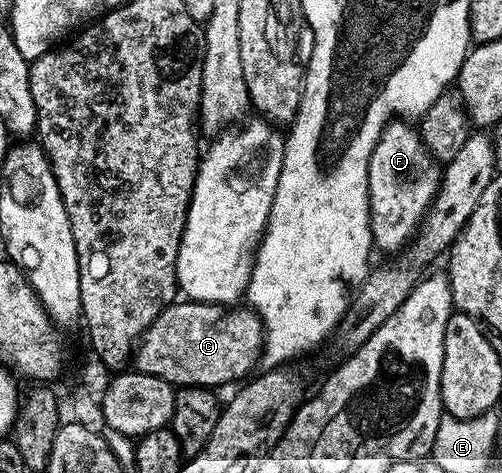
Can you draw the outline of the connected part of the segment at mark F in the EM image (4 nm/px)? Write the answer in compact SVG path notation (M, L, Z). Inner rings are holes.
M393 120L382 130L375 148L371 152L369 161L369 227L373 233L373 245L379 251L386 250L389 256L396 255L409 245L414 234L417 233L424 217L429 213L434 191L421 190L415 194L411 190L397 190L400 186L430 186L436 188L441 185L442 167L436 158L430 154L416 129L413 130L408 121Z

